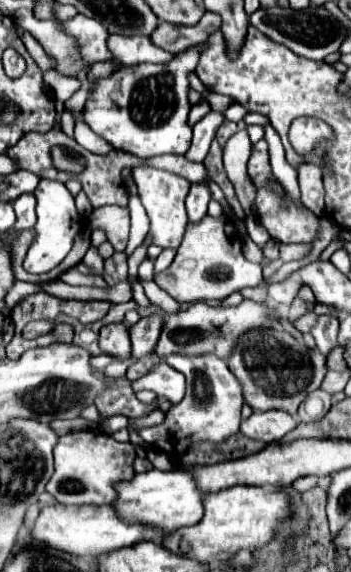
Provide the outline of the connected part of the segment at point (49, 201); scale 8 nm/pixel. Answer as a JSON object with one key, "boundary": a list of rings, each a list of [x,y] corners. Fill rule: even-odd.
{"boundary":[[[40,180],[36,188],[36,200],[38,200],[36,204],[38,222],[34,226],[36,238],[28,248],[28,256],[24,258],[24,270],[32,274],[44,274],[44,272],[50,272],[56,264],[60,264],[66,258],[66,254],[72,250],[74,238],[82,232],[84,218],[78,214],[74,206],[74,196],[60,182]]]}

